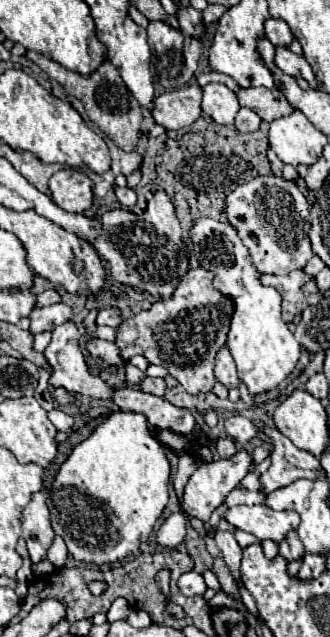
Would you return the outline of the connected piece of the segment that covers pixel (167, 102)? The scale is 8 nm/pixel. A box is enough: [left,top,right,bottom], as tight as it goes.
[153,84,201,130]

